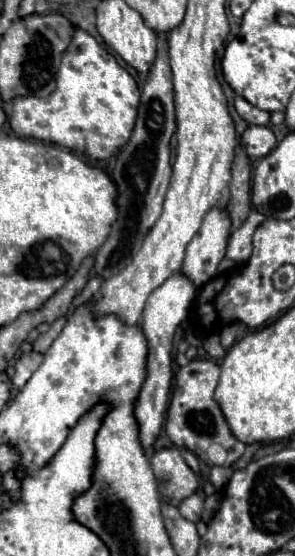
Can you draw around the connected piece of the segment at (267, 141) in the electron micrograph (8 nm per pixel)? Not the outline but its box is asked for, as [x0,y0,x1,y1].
[242,125,276,159]

